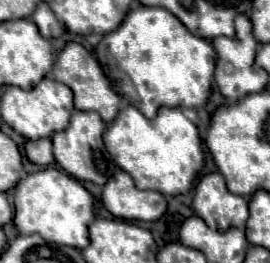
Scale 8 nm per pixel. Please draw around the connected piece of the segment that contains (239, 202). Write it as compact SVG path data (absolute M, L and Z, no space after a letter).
M220 172L200 178L192 206L198 216L212 218L220 232L226 228L244 228L248 220L248 200L244 196L230 194Z

